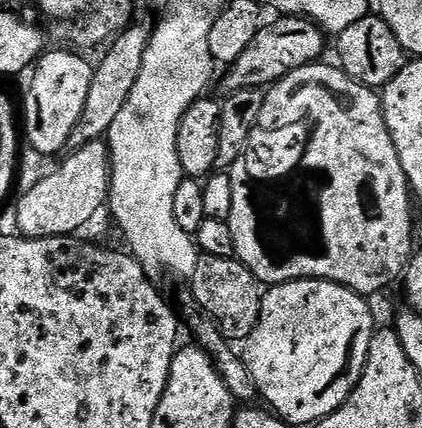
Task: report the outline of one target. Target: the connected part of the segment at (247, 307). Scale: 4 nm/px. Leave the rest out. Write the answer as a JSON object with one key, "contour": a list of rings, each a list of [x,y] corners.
{"contour":[[[201,254],[190,279],[190,291],[201,309],[217,322],[218,328],[230,343],[243,343],[250,332],[254,332],[258,316],[262,312],[264,290],[250,268],[246,268],[246,264],[242,264],[239,258]]]}

